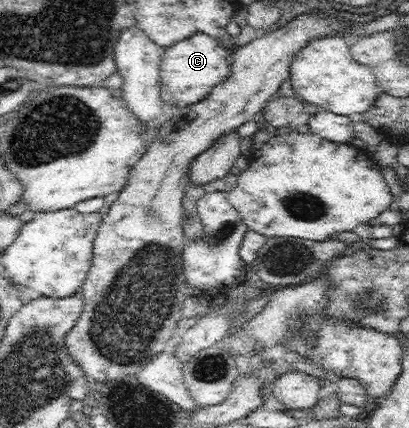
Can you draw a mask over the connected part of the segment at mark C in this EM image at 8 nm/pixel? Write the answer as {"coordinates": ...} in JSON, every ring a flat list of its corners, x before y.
{"coordinates":[[194,33,169,46,162,55,159,68,161,99,166,106,182,108,204,100,210,91,230,76,236,47,225,47,204,33]]}

